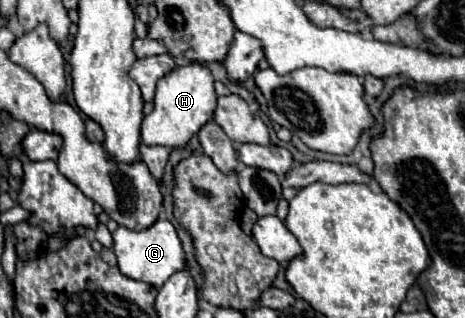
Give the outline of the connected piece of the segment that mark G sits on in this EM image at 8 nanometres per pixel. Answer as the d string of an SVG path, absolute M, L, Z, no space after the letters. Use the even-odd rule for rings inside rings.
M158 218L150 228L144 230L130 230L124 226L118 226L116 232L112 232L114 238L114 254L118 256L118 268L124 276L134 280L144 280L156 288L160 288L174 272L184 268L184 250L182 242L176 234L176 228L170 220Z

